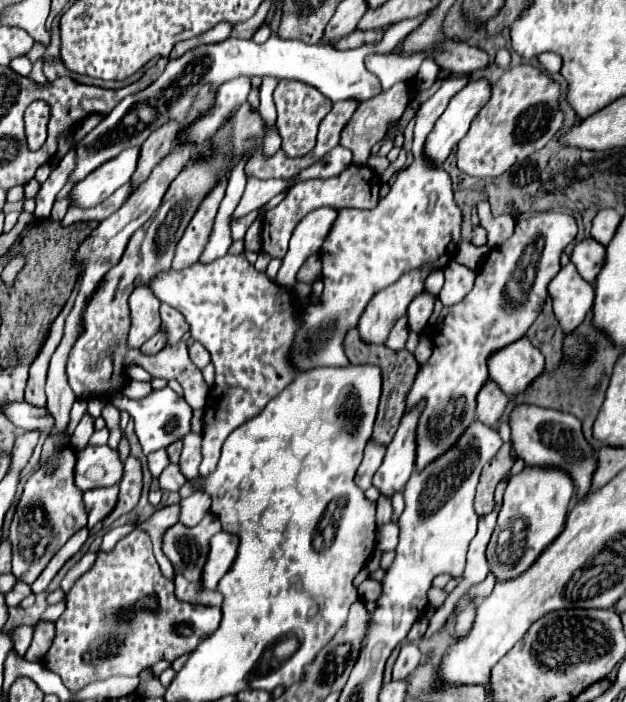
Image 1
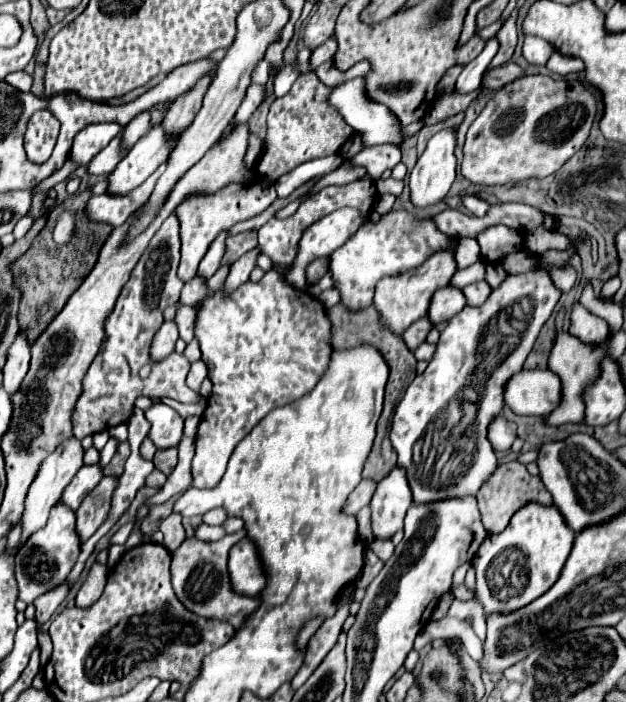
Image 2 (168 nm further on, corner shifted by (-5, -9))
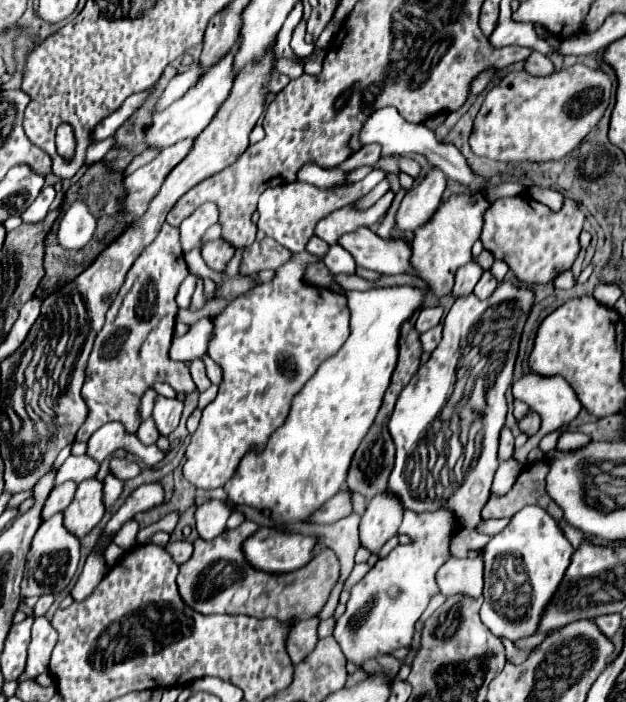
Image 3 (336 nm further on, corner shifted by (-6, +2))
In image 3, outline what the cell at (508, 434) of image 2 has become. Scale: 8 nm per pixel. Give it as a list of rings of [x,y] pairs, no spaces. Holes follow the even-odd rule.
[[[508,428],[502,430],[500,434],[500,448],[498,448],[498,460],[508,460],[514,452],[514,436]]]

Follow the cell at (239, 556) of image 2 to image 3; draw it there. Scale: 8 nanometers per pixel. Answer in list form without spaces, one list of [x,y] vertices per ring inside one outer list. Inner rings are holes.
[[[260,528],[244,542],[246,560],[264,572],[292,572],[314,558],[316,536],[288,534],[274,528]]]

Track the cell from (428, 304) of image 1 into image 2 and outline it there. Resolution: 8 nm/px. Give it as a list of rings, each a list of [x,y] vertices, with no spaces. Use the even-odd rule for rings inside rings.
[[[443,287],[443,289],[435,291],[435,295],[431,297],[431,307],[427,311],[427,319],[431,319],[431,325],[437,325],[437,323],[451,319],[463,307],[465,307],[465,297],[463,297],[461,289]]]

